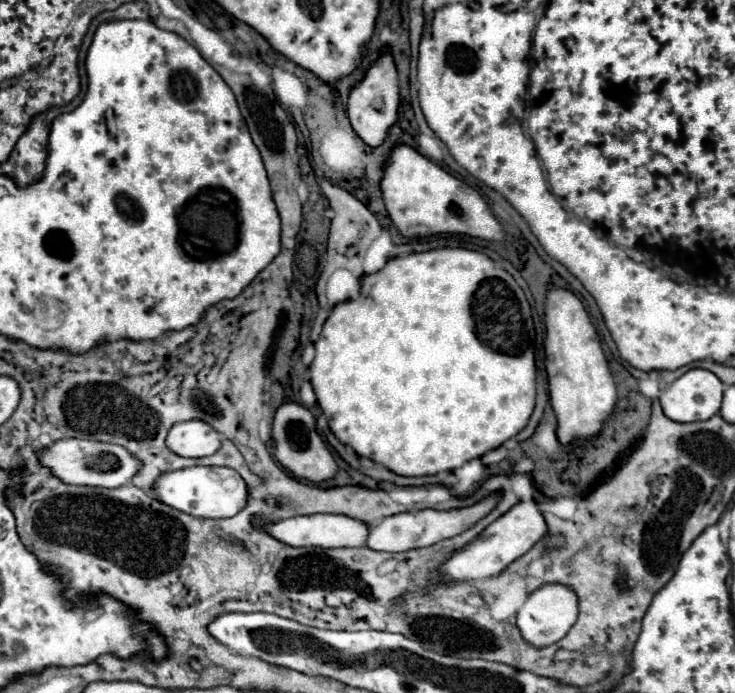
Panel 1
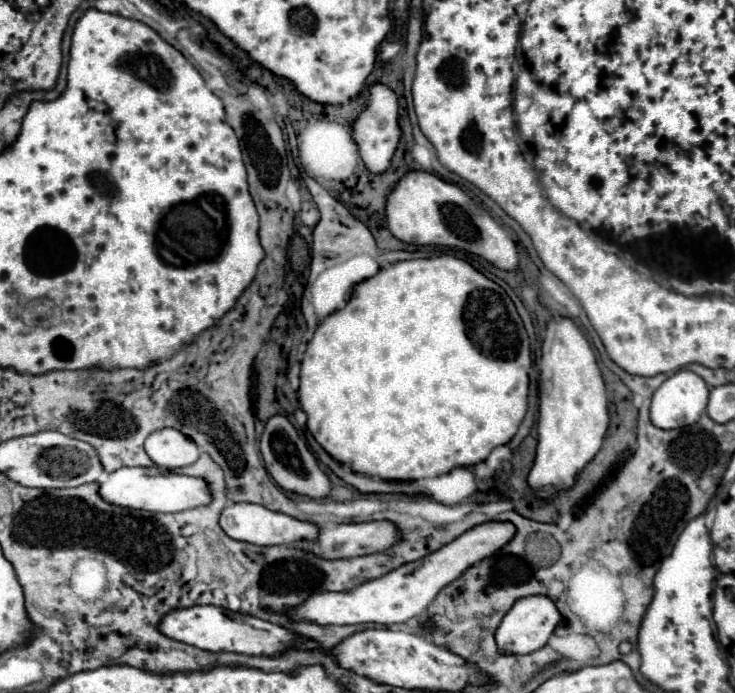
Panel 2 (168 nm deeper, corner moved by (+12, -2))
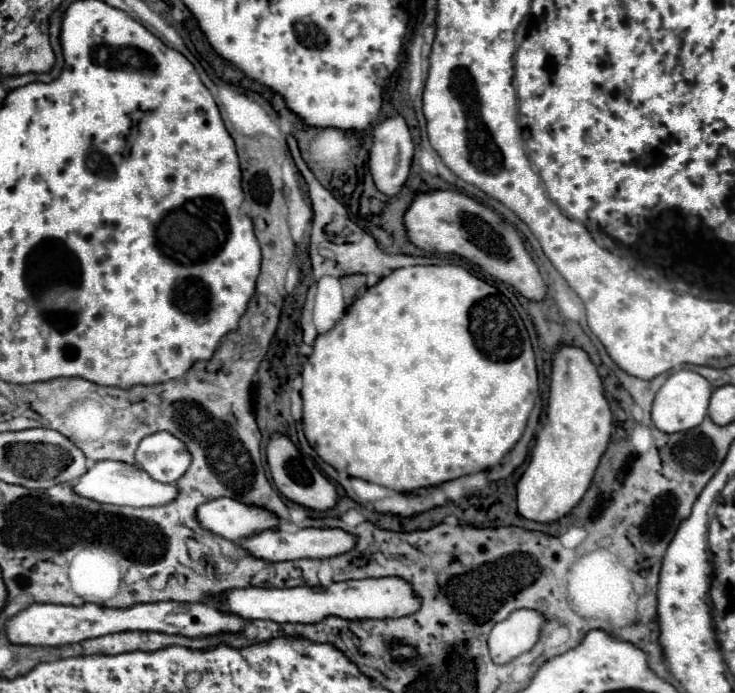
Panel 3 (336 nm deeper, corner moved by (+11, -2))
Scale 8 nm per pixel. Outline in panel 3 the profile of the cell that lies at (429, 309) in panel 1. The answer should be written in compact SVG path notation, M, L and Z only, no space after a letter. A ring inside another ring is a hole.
M427 265L427 267L403 267L395 269L391 275L383 277L377 285L369 287L361 297L355 299L345 317L325 335L319 335L313 345L313 355L303 367L303 431L309 445L317 455L351 477L383 485L399 493L411 493L417 489L429 489L453 481L463 475L487 471L499 465L501 459L513 449L521 439L529 413L537 399L537 369L535 355L527 335L527 329L511 305L511 301L501 295L493 285L477 279L469 271L457 265Z

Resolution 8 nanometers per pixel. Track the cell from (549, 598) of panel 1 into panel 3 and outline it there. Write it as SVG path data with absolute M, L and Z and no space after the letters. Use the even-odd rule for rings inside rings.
M519 609L489 633L489 653L497 665L505 665L533 649L545 619L533 609Z

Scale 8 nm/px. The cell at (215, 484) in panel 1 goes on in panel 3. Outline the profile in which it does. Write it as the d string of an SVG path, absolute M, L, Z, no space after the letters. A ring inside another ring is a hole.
M95 461L89 463L87 471L71 483L73 491L81 497L93 499L97 503L109 503L109 505L131 505L131 507L153 507L153 505L165 505L177 497L177 487L171 483L159 483L151 479L143 469L129 463L119 461Z

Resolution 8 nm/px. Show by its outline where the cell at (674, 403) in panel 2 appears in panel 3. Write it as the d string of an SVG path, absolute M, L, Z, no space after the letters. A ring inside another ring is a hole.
M689 369L677 371L677 373L667 377L663 387L655 395L655 401L651 407L653 425L665 433L677 433L677 431L693 429L693 427L701 425L701 421L705 419L709 397L711 397L711 385L705 377L701 377L699 373L689 371Z

